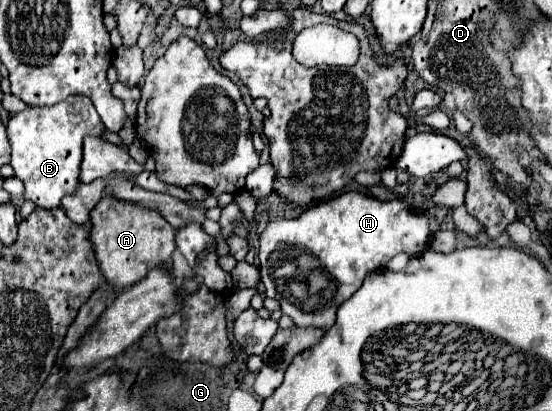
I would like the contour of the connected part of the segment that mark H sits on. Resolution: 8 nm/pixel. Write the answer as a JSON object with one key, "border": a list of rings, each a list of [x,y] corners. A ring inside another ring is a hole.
{"border":[[[347,191],[339,197],[323,201],[307,211],[303,211],[295,219],[271,219],[267,227],[259,235],[259,271],[261,281],[267,289],[267,297],[277,299],[281,305],[281,313],[289,315],[297,327],[319,327],[331,329],[335,323],[335,313],[339,305],[349,299],[363,283],[363,279],[375,271],[387,267],[387,263],[397,253],[417,255],[427,249],[427,241],[431,237],[429,219],[423,211],[415,211],[407,201],[379,201],[365,193]],[[299,281],[307,285],[307,293],[303,299],[295,295],[285,295],[285,283]]]}

